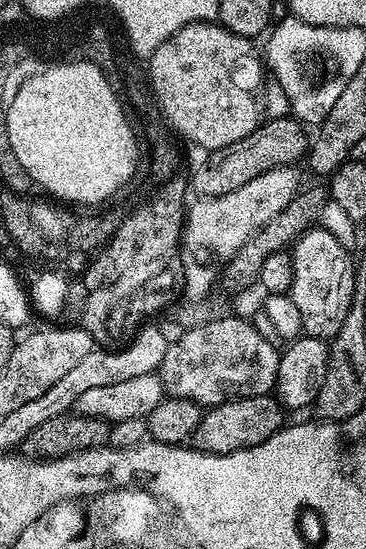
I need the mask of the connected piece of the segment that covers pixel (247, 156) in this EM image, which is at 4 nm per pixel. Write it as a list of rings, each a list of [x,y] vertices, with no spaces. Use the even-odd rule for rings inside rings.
[[[288,114],[275,119],[264,119],[253,134],[241,138],[241,142],[229,142],[229,146],[208,151],[199,169],[194,169],[189,184],[196,197],[224,196],[229,190],[237,190],[245,186],[245,182],[253,182],[257,174],[265,174],[265,170],[278,168],[280,164],[298,165],[299,159],[306,157],[309,152],[308,129]]]

